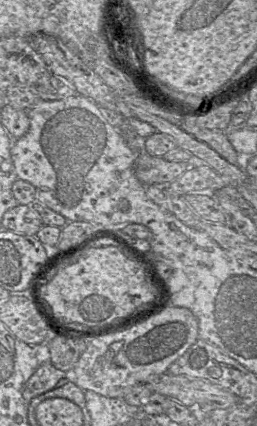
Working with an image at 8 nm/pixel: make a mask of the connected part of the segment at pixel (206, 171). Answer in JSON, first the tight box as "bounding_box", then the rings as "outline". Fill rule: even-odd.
{"bounding_box":[165,165,226,196],"outline":[[[202,165],[187,169],[180,177],[173,180],[165,187],[166,193],[186,195],[200,193],[213,196],[226,186],[226,181],[209,165]]]}

